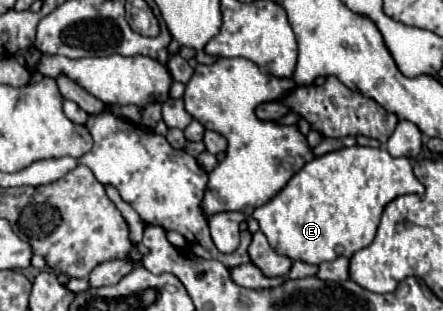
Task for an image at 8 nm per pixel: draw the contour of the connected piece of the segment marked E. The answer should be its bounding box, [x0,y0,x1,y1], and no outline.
[252,147,424,263]

